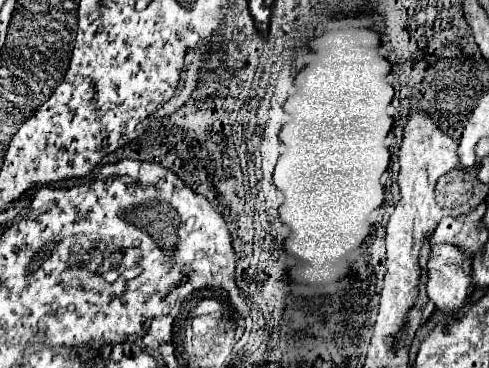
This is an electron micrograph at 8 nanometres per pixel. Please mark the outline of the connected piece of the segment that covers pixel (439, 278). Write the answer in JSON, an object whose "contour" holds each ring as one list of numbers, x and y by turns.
{"contour":[[435,246,427,262,427,296,437,312,455,314,471,286,471,258,455,246]]}

